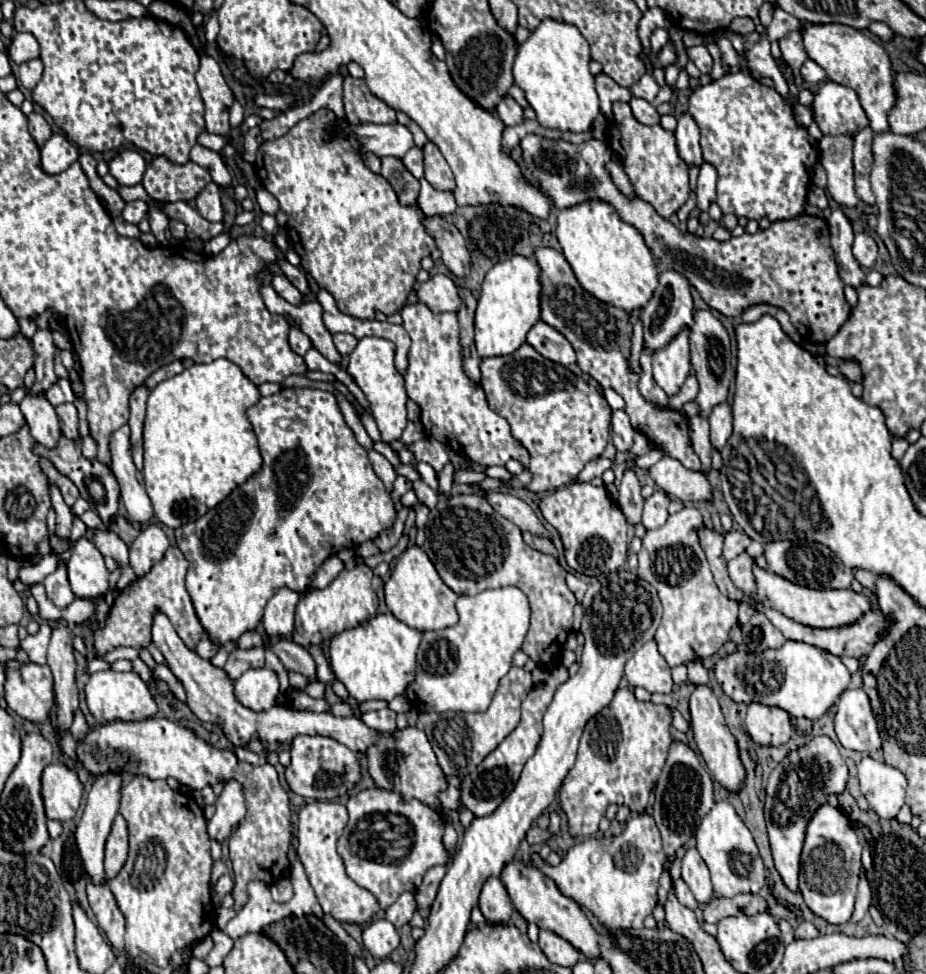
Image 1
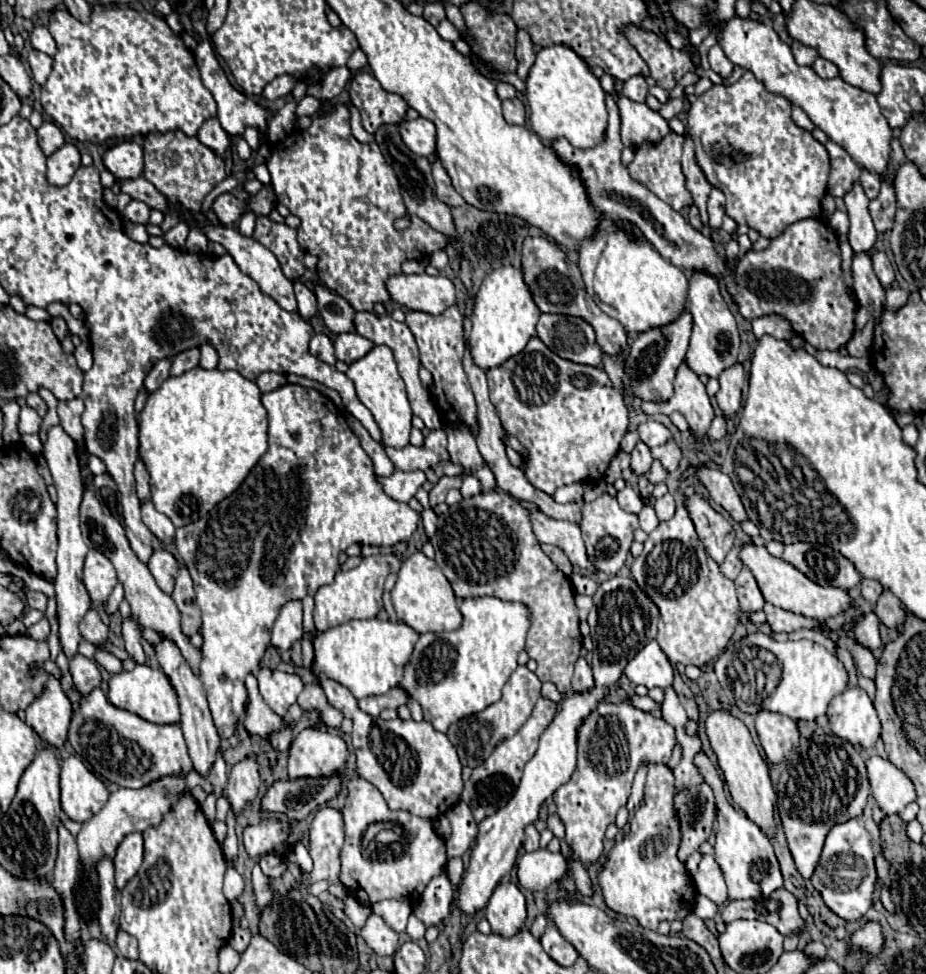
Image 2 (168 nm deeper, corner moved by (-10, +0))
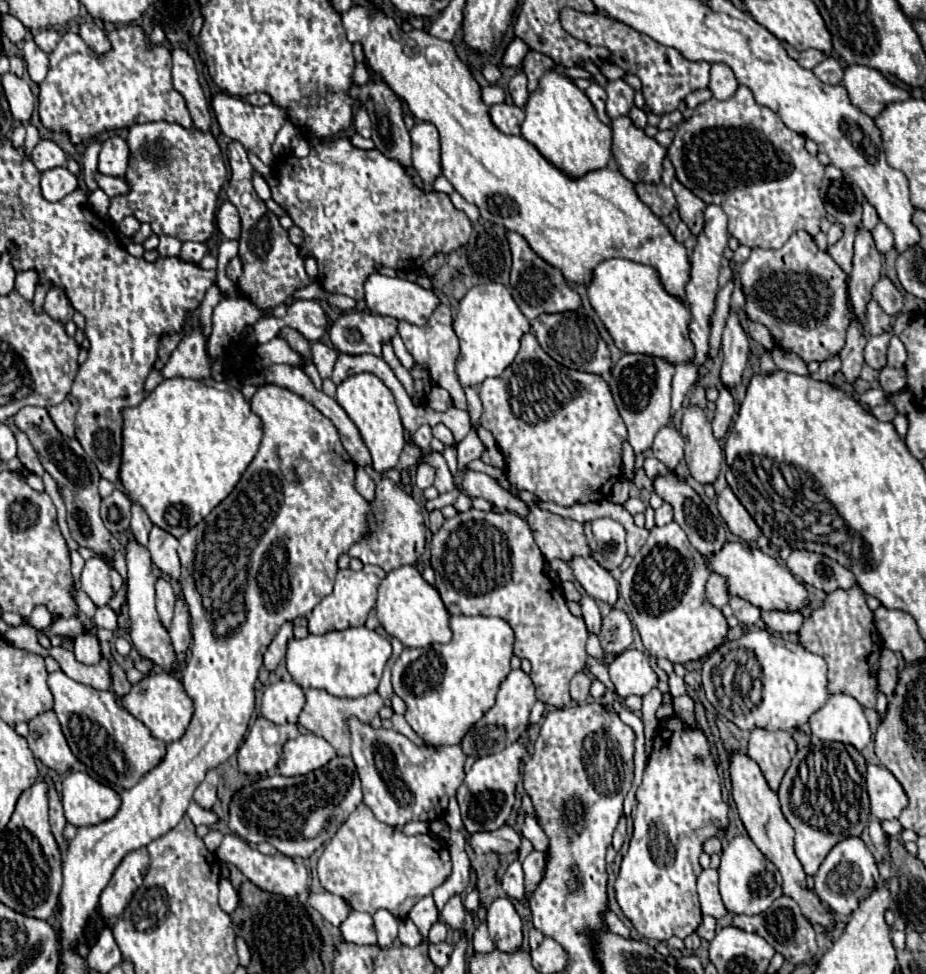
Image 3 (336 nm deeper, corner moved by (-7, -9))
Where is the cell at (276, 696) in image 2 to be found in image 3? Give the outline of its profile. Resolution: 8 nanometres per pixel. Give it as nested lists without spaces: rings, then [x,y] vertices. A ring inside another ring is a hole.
[[[294,682],[268,684],[262,694],[262,716],[274,724],[296,722],[304,708],[304,692]]]

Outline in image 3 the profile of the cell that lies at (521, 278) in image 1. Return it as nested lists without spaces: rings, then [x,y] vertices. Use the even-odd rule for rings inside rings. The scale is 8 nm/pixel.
[[[478,284],[460,300],[458,314],[454,318],[454,330],[460,340],[460,358],[456,362],[456,374],[462,386],[478,386],[486,378],[500,376],[516,358],[520,340],[530,332],[528,318],[520,312],[510,290],[500,284]]]

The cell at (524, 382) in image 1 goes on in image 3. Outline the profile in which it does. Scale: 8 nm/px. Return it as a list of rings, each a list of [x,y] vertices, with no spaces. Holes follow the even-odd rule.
[[[528,332],[514,362],[498,378],[486,378],[478,388],[484,414],[482,426],[492,432],[500,450],[508,456],[506,476],[518,490],[534,492],[540,500],[572,506],[578,502],[596,502],[610,496],[614,482],[622,472],[622,442],[626,426],[620,418],[610,386],[602,376],[570,370],[554,362]]]

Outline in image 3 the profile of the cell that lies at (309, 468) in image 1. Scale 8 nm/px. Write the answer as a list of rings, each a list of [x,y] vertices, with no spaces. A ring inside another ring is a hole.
[[[264,384],[250,400],[250,406],[264,424],[264,438],[256,458],[232,494],[204,518],[202,528],[194,526],[178,540],[182,564],[180,584],[190,606],[194,634],[194,646],[182,676],[184,690],[194,704],[192,722],[180,740],[168,744],[162,764],[150,770],[134,788],[120,794],[122,806],[114,818],[96,826],[78,828],[66,852],[64,884],[58,900],[62,904],[60,928],[64,946],[76,942],[122,858],[172,830],[186,814],[196,786],[204,780],[204,772],[226,762],[238,750],[254,710],[254,682],[270,640],[286,620],[306,616],[332,592],[338,558],[348,552],[350,546],[370,536],[368,514],[372,514],[372,506],[354,488],[356,464],[342,446],[336,426],[302,396],[274,384]]]

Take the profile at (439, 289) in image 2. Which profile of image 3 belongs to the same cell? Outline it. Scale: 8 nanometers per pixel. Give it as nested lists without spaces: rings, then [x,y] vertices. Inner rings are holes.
[[[378,272],[368,276],[364,290],[366,290],[366,304],[372,312],[376,312],[380,316],[392,316],[396,320],[406,320],[406,322],[416,324],[416,326],[424,326],[430,320],[432,312],[440,306],[440,298],[432,290],[426,290],[420,284],[410,282],[410,280],[388,278],[388,276],[378,274]]]

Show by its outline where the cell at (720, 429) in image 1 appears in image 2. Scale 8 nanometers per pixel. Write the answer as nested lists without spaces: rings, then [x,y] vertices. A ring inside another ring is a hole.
[[[735,363],[733,367],[727,367],[721,375],[719,375],[719,383],[721,389],[715,395],[719,407],[723,409],[725,417],[733,417],[737,413],[737,409],[741,407],[741,387],[745,381],[745,373],[743,373],[743,365]]]

